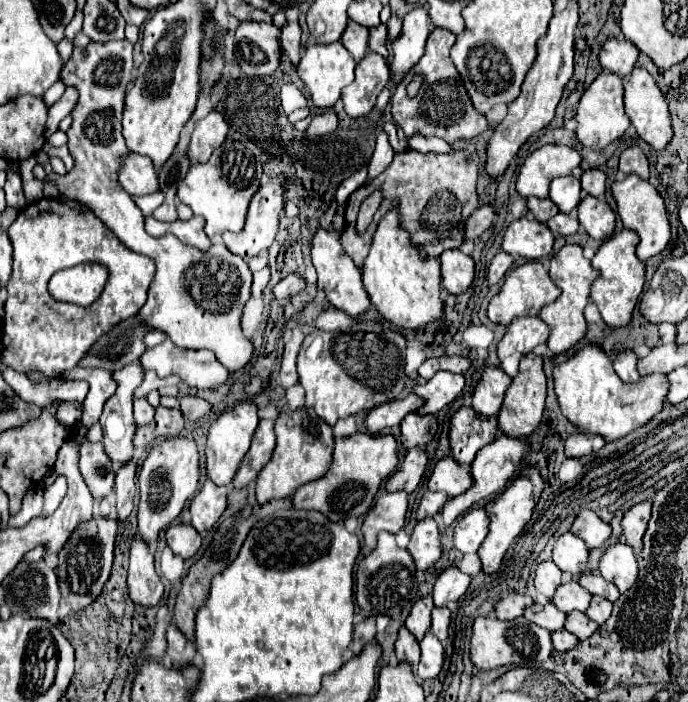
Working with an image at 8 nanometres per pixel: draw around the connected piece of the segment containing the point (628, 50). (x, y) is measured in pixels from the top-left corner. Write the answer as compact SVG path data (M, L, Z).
M609 39L603 43L603 47L599 51L601 67L619 77L627 77L633 71L637 57L639 57L639 51L631 41Z

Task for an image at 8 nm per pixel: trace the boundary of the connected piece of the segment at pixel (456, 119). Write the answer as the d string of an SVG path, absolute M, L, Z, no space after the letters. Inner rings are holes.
M437 27L427 39L425 55L415 63L415 67L409 71L407 79L397 87L395 95L391 97L393 121L395 121L395 125L399 125L405 131L407 137L409 135L423 135L423 137L437 135L437 137L445 139L447 143L453 143L459 139L473 139L487 129L487 121L477 119L477 115L483 115L483 113L479 113L471 105L471 99L465 91L461 75L449 57L449 49L453 47L453 43L455 43L455 35L447 29ZM415 75L423 77L423 85L421 85L417 97L409 97L407 85L411 83L411 79Z

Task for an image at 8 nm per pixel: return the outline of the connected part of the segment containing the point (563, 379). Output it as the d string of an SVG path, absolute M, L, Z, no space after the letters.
M595 343L581 347L573 357L559 363L553 369L553 381L563 415L581 431L599 433L607 441L621 439L633 429L645 425L663 409L665 395L669 391L669 381L661 373L645 375L641 377L641 381L635 383L623 383L617 377L611 359Z

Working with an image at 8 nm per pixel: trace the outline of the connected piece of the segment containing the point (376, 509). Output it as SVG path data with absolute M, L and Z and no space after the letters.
M395 491L395 493L383 493L377 497L375 505L367 511L365 521L361 525L365 547L375 549L379 531L397 533L405 525L407 515L407 493Z

